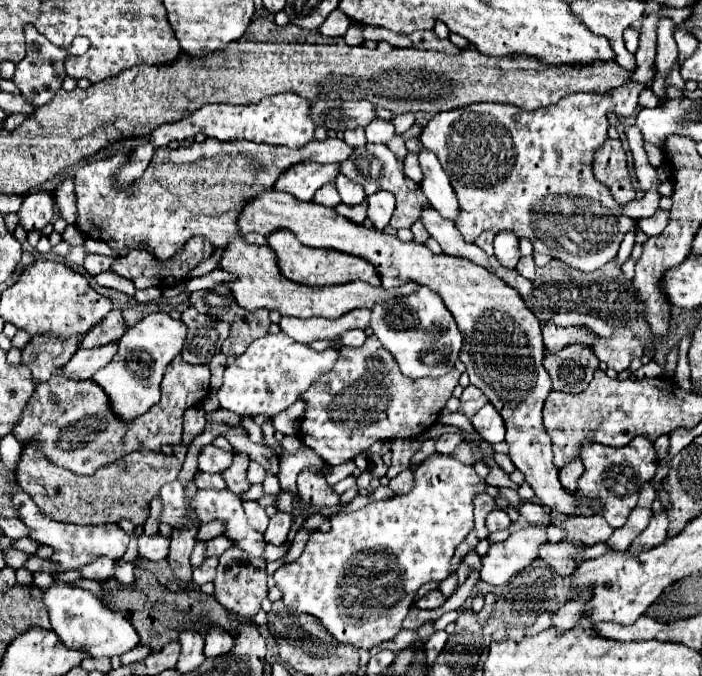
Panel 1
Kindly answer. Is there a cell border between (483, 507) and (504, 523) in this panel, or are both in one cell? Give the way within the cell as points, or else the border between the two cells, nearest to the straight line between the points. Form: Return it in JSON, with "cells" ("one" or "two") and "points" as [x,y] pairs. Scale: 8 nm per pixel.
{"cells":"two","points":[[491,534],[488,531],[488,528],[486,527],[486,519],[492,511],[495,511],[499,508]]}

